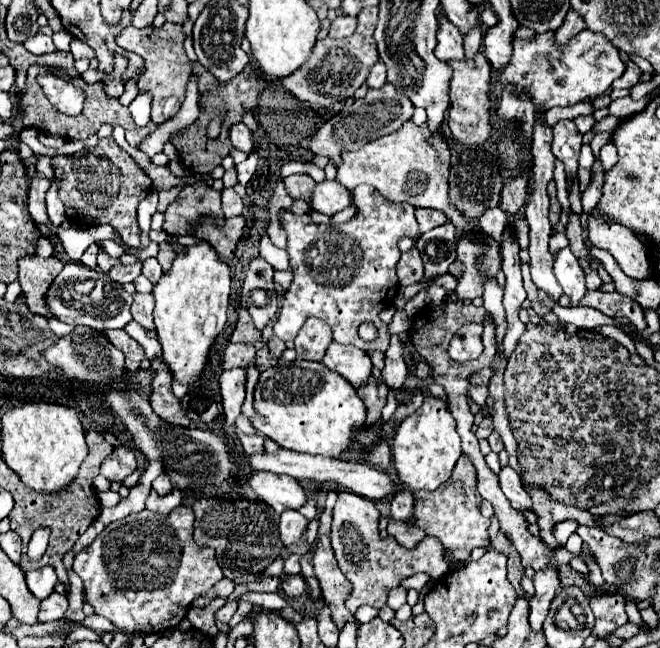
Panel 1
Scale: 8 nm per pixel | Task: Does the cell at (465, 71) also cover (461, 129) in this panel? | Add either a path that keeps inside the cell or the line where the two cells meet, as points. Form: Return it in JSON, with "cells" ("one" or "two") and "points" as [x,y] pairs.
{"cells":"one","points":[[467,119]]}

